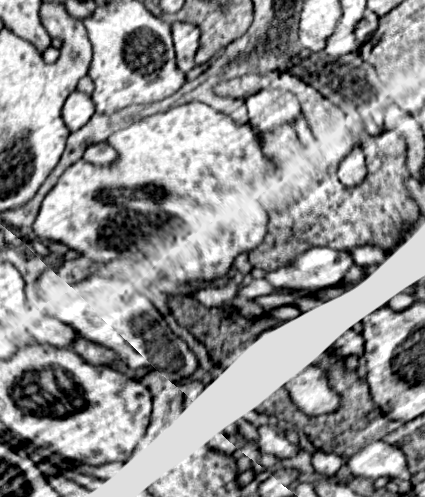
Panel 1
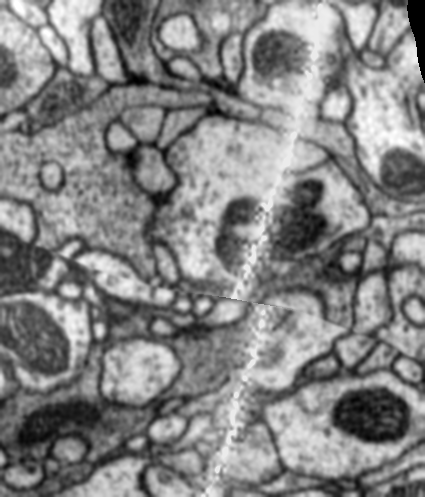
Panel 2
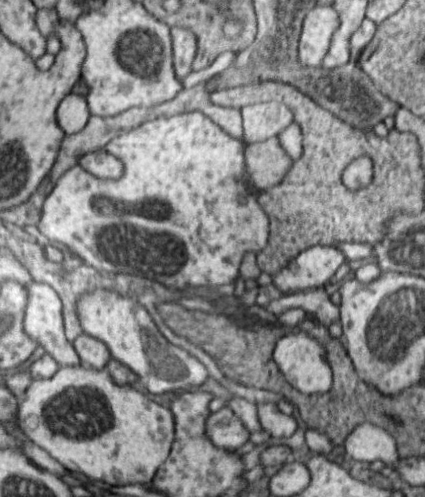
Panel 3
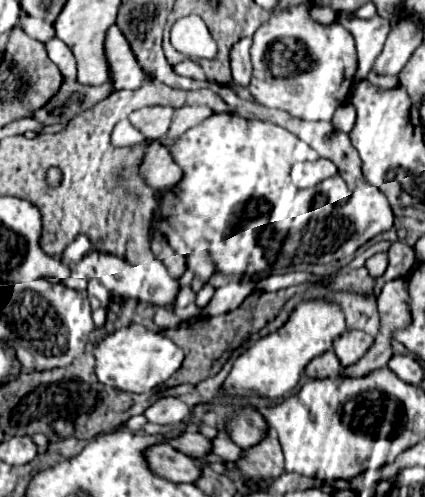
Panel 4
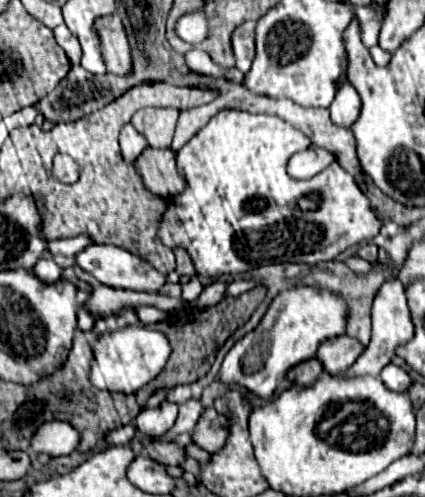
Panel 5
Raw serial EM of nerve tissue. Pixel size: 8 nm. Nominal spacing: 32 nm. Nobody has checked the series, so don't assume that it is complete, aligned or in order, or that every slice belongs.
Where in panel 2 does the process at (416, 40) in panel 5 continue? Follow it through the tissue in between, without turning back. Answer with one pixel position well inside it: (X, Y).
(392, 147)

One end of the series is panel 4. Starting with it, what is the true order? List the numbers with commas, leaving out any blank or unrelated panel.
4, 2, 5, 3, 1

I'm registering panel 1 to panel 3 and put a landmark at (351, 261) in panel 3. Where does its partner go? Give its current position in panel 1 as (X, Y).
(360, 268)

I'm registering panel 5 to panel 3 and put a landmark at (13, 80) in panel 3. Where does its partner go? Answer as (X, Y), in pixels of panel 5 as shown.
(408, 72)

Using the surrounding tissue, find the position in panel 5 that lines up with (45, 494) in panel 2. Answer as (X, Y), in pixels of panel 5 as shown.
(33, 486)

